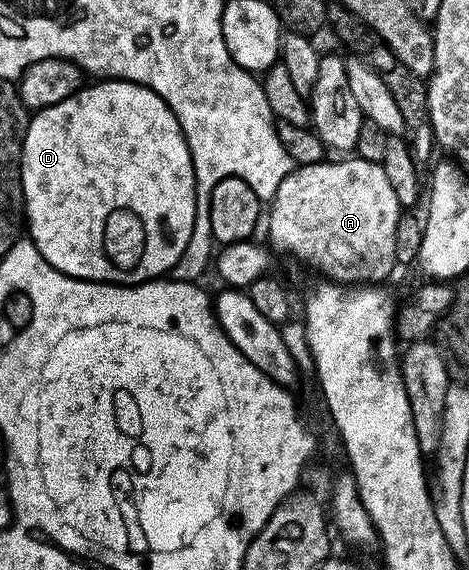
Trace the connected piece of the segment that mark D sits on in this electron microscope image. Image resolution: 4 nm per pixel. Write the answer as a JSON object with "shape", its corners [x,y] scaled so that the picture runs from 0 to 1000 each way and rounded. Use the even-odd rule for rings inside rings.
{"shape":[[[269,139],[205,142],[198,153],[181,149],[166,163],[141,170],[141,177],[124,177],[124,184],[107,184],[75,196],[60,211],[43,302],[51,333],[58,418],[68,421],[81,444],[90,444],[90,451],[98,451],[107,465],[115,465],[115,472],[160,489],[190,489],[203,496],[288,500],[356,484],[373,468],[380,451],[388,451],[388,437],[397,437],[405,409],[414,409],[418,305],[401,249],[388,233],[380,205],[371,205],[352,174],[335,160],[322,160],[301,146],[275,146]]]}

